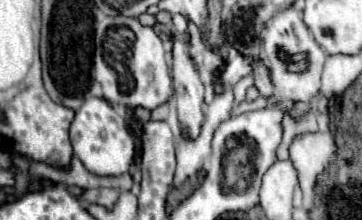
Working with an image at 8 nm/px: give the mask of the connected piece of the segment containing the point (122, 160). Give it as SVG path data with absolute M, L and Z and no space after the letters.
M89 97L81 109L77 109L75 119L70 126L70 140L73 152L81 159L85 169L99 177L123 175L129 171L135 155L135 143L129 131L125 129L125 119L115 113L115 109L99 97Z

